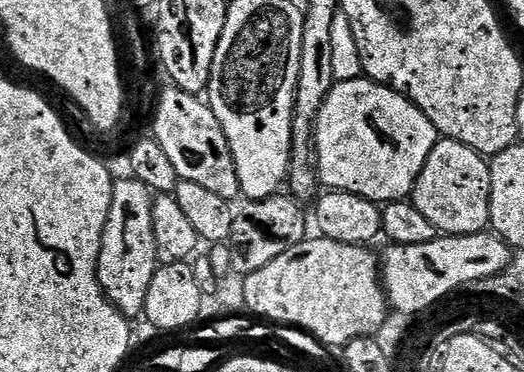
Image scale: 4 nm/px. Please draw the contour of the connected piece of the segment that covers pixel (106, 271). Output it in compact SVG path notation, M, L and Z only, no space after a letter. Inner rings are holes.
M134 177L116 178L111 188L109 217L105 221L101 253L97 265L99 284L107 300L125 316L135 321L143 315L149 281L157 266L155 234L153 233L153 192Z

